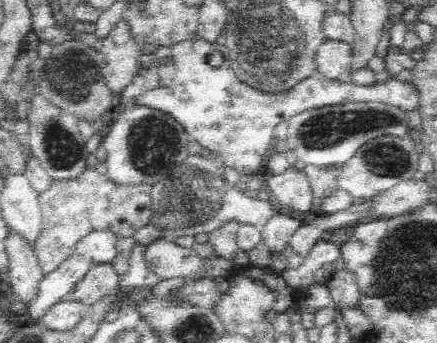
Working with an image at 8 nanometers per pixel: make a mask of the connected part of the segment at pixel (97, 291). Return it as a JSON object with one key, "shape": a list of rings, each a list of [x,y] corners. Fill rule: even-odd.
{"shape":[[[112,263],[92,267],[86,277],[72,291],[70,298],[90,307],[111,294],[117,286],[120,274]]]}

